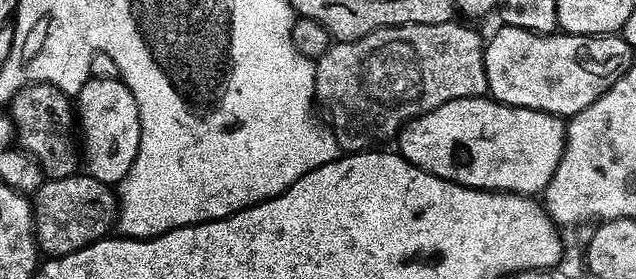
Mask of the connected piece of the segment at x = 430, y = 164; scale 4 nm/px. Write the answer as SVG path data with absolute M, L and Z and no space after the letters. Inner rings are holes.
M483 95L462 97L458 101L446 101L446 105L438 105L438 109L430 109L430 113L408 120L398 132L398 154L418 169L463 187L536 197L543 192L550 177L554 177L554 169L558 169L558 161L564 152L565 130L565 120L558 115L511 107Z

